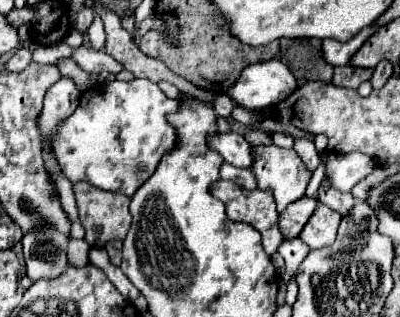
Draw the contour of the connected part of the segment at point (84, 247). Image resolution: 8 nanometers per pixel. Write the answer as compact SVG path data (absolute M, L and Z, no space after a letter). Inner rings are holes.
M69 239L67 255L69 255L69 263L71 263L73 267L85 267L85 265L89 263L87 253L89 253L89 245L87 245L87 241Z

